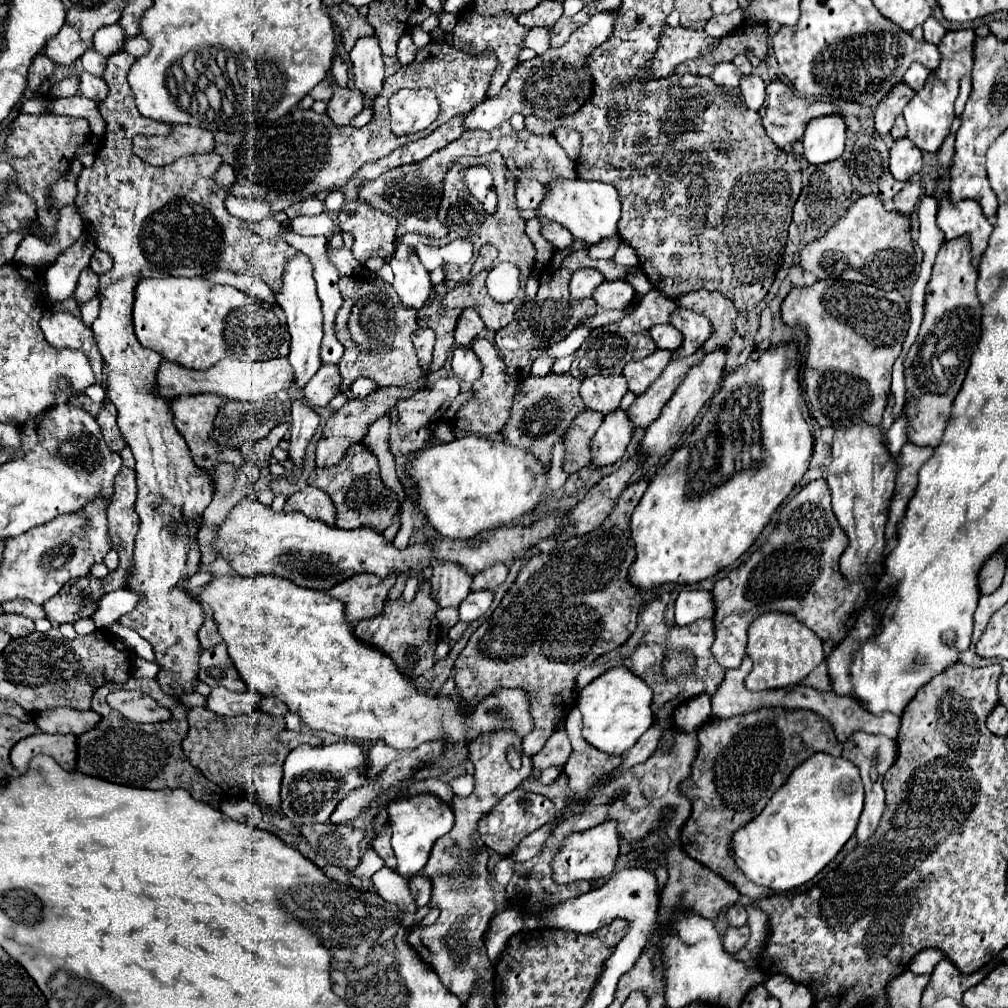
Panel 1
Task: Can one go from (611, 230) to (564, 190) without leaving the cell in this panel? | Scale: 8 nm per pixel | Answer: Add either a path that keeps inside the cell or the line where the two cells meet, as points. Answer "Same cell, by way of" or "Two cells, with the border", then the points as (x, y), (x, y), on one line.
Same cell, by way of (594, 227)

